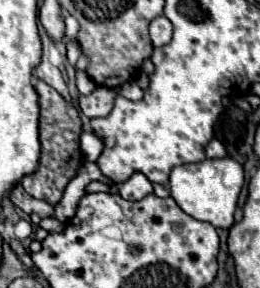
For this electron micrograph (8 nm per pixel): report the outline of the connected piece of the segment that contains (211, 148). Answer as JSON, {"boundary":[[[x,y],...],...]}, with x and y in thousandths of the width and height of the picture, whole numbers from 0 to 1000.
{"boundary":[[[812,483],[812,490],[796,497],[796,510],[788,510],[788,538],[796,538],[804,552],[819,552],[819,545],[865,545],[865,510],[858,510],[858,497],[835,490],[835,483]]]}

